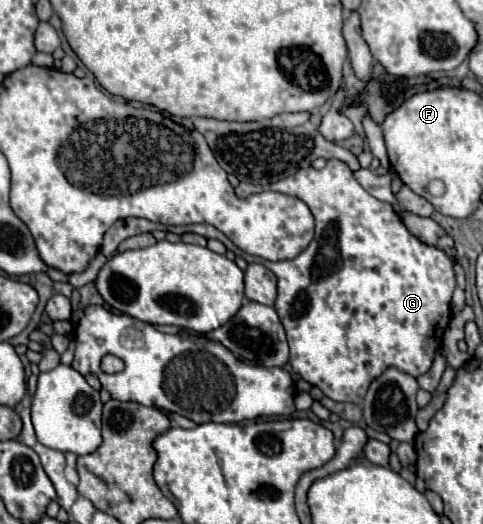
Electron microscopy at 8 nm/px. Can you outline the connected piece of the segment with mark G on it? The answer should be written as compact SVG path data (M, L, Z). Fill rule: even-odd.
M330 159L320 171L312 167L300 169L294 177L286 177L286 181L268 185L268 191L294 195L302 199L314 213L314 239L294 259L272 263L252 257L238 249L222 231L214 229L212 225L184 225L172 227L172 231L180 235L198 233L206 239L218 239L238 257L244 257L248 263L262 263L278 277L278 299L274 309L288 335L292 369L304 381L316 385L332 401L360 405L372 379L388 367L396 367L412 377L428 373L434 355L442 347L442 337L452 317L450 299L456 289L456 279L448 255L416 239L406 225L402 225L402 219L394 213L392 205L378 201L366 189L362 189L352 177L350 167L338 159Z

